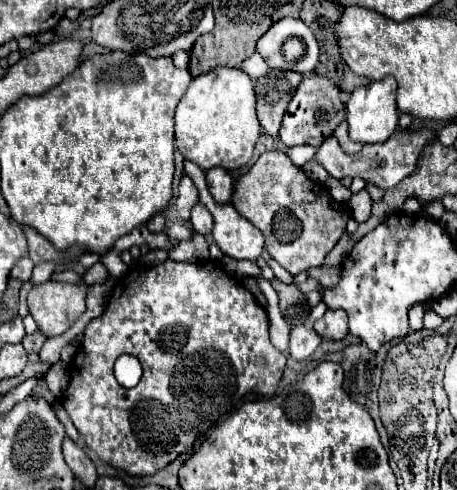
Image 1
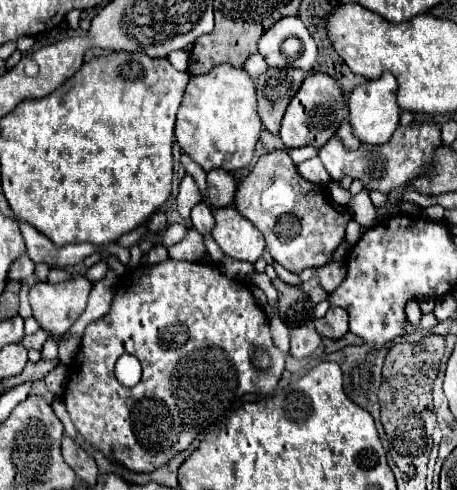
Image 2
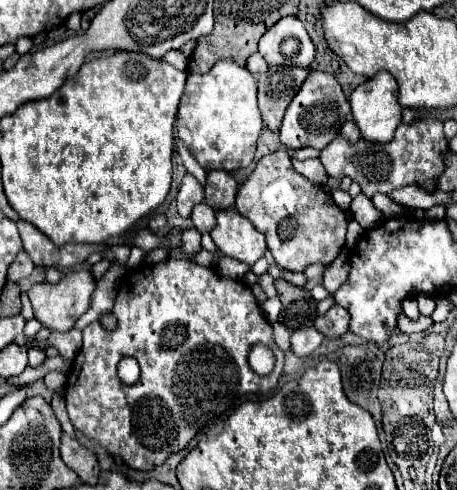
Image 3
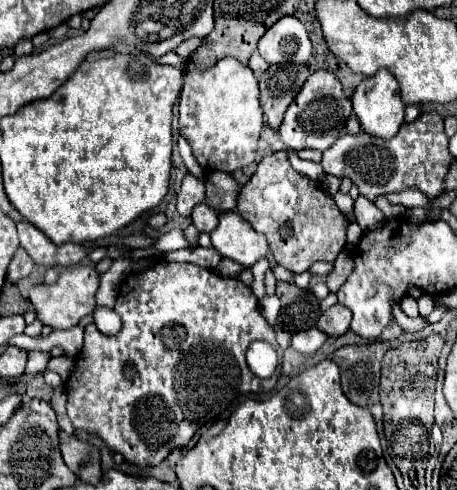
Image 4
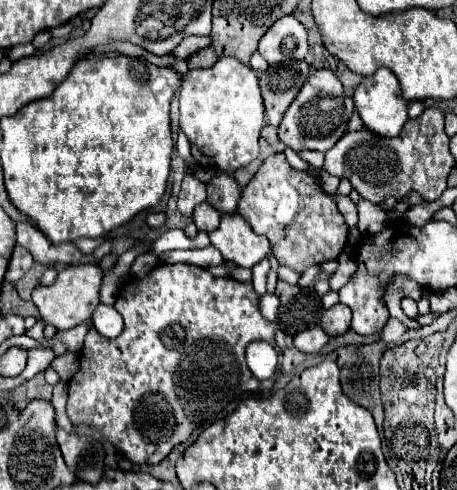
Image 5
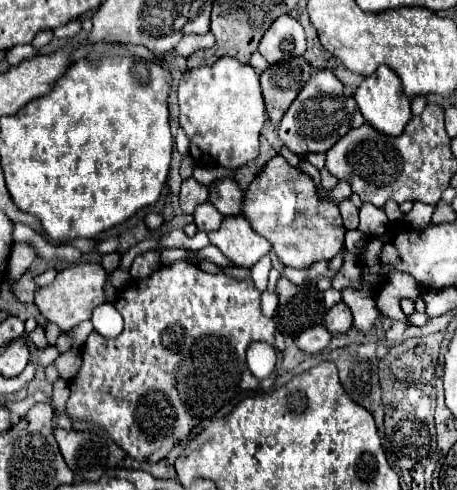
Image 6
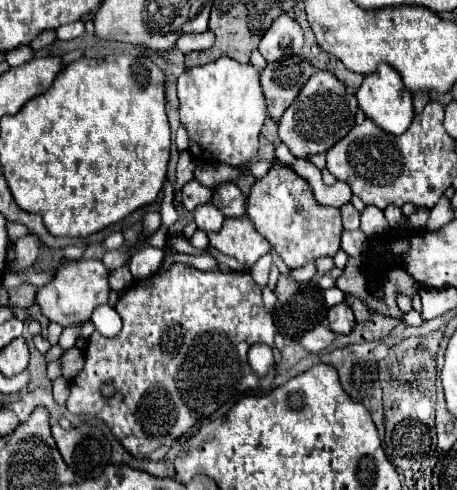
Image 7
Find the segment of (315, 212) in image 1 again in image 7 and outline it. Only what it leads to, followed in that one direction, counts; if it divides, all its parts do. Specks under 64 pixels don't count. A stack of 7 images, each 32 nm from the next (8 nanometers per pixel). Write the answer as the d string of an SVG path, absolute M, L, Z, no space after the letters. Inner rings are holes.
M274 160L268 174L254 182L246 202L246 216L290 268L302 268L326 256L332 258L340 250L340 236L344 232L340 210L318 204L308 180L280 160Z

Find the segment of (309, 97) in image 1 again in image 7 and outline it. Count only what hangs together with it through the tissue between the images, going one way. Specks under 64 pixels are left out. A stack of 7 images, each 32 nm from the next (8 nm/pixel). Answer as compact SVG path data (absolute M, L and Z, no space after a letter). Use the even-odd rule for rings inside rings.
M316 70L306 86L300 90L298 98L288 106L280 118L280 140L290 148L296 158L308 158L312 154L328 152L340 138L344 138L354 126L354 114L358 102L354 94L346 94L344 84L328 70Z

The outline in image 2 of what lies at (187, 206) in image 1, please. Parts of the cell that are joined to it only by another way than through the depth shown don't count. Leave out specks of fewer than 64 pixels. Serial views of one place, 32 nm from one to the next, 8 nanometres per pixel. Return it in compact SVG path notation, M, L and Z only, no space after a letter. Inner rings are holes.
M184 176L182 182L180 182L180 192L178 192L178 198L176 198L176 206L178 206L178 212L182 218L190 218L190 210L200 202L200 190L196 186L196 182L192 180L192 176Z

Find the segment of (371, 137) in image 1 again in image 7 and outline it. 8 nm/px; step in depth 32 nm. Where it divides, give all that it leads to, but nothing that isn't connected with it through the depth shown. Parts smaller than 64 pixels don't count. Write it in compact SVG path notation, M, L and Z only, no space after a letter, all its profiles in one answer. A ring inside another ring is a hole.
M380 64L376 72L372 72L364 78L364 82L360 84L360 88L356 92L356 100L358 100L364 116L368 120L372 120L378 128L384 128L384 132L388 132L388 134L396 134L396 136L402 134L414 118L412 96L404 88L400 74L394 68L388 68L388 64Z

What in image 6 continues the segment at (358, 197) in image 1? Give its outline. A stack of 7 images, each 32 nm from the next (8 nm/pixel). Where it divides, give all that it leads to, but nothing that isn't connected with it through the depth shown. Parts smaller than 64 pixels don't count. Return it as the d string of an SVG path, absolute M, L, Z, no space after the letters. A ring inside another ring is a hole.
M364 204L360 206L360 226L358 230L364 232L366 236L380 236L390 228L388 216L384 214L382 208L376 208L374 204Z

